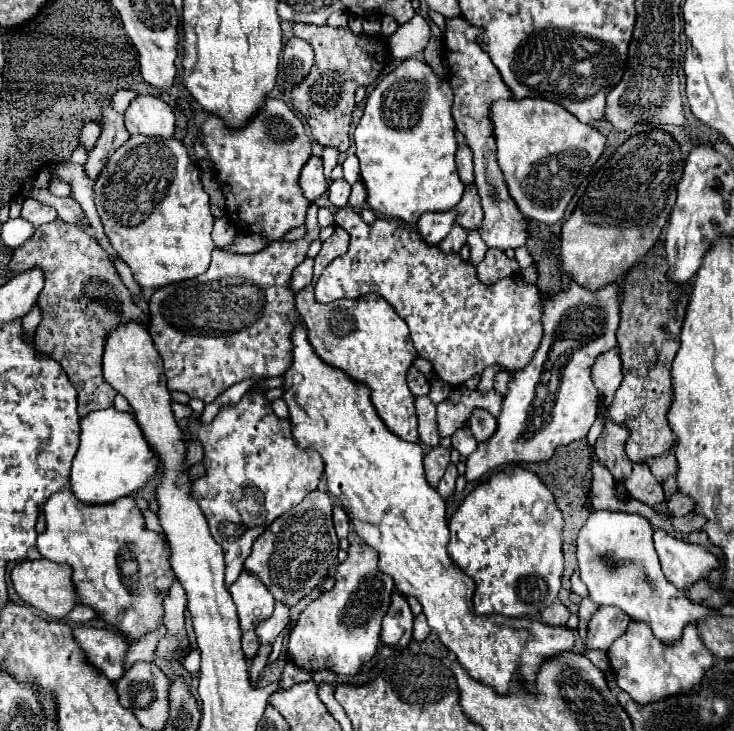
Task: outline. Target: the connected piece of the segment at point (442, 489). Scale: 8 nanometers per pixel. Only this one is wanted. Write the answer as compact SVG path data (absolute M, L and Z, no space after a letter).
M449 463L449 467L447 467L447 471L445 471L443 479L441 479L441 481L439 481L439 485L437 485L437 491L439 491L439 495L441 495L443 499L447 499L447 497L453 493L457 475L459 475L459 473L457 473L457 467L455 467L453 463Z

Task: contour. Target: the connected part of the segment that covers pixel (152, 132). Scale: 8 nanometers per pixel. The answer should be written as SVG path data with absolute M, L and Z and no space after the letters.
M139 95L125 111L125 127L131 135L173 137L175 115L171 107L151 95Z

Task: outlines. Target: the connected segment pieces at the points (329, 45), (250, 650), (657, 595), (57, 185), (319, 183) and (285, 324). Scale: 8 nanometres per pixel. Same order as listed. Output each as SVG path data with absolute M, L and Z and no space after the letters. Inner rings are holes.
M295 23L293 33L305 39L315 51L315 67L311 69L307 79L291 93L293 105L303 113L303 117L311 125L313 137L323 147L347 151L351 111L355 107L355 89L361 85L369 87L381 75L385 67L385 57L389 53L387 43L383 43L381 39L371 39L367 35L357 37L349 29L331 25L317 27L307 23Z
M248 631L242 635L242 649L247 658L254 658L259 648L259 639L254 631Z
M593 511L577 535L577 561L581 581L587 585L593 603L619 607L633 621L649 625L665 645L675 645L689 621L717 615L711 608L691 603L665 579L653 549L651 523L641 515Z
M55 177L55 179L51 181L51 185L49 185L49 191L51 191L53 195L57 195L57 197L67 197L67 195L71 195L71 183Z
M311 157L307 161L307 165L303 167L301 171L301 179L299 179L299 185L303 189L303 195L309 199L309 201L315 201L317 197L321 197L325 191L327 191L327 179L323 175L323 161L321 157Z
M309 203L305 227L307 235L303 239L295 243L269 243L255 255L227 255L221 249L215 249L213 261L203 275L161 287L153 293L149 299L149 333L163 357L169 391L183 391L189 397L211 403L219 393L239 381L285 373L291 365L291 331L299 319L293 293L289 291L289 277L307 257L311 241L319 237L315 203Z

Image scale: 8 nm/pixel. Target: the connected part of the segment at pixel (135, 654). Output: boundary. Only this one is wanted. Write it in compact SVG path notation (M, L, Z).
M160 625L156 630L145 633L137 643L131 643L127 661L125 661L125 669L129 669L137 661L153 661L153 651L165 633L167 633L165 625Z

